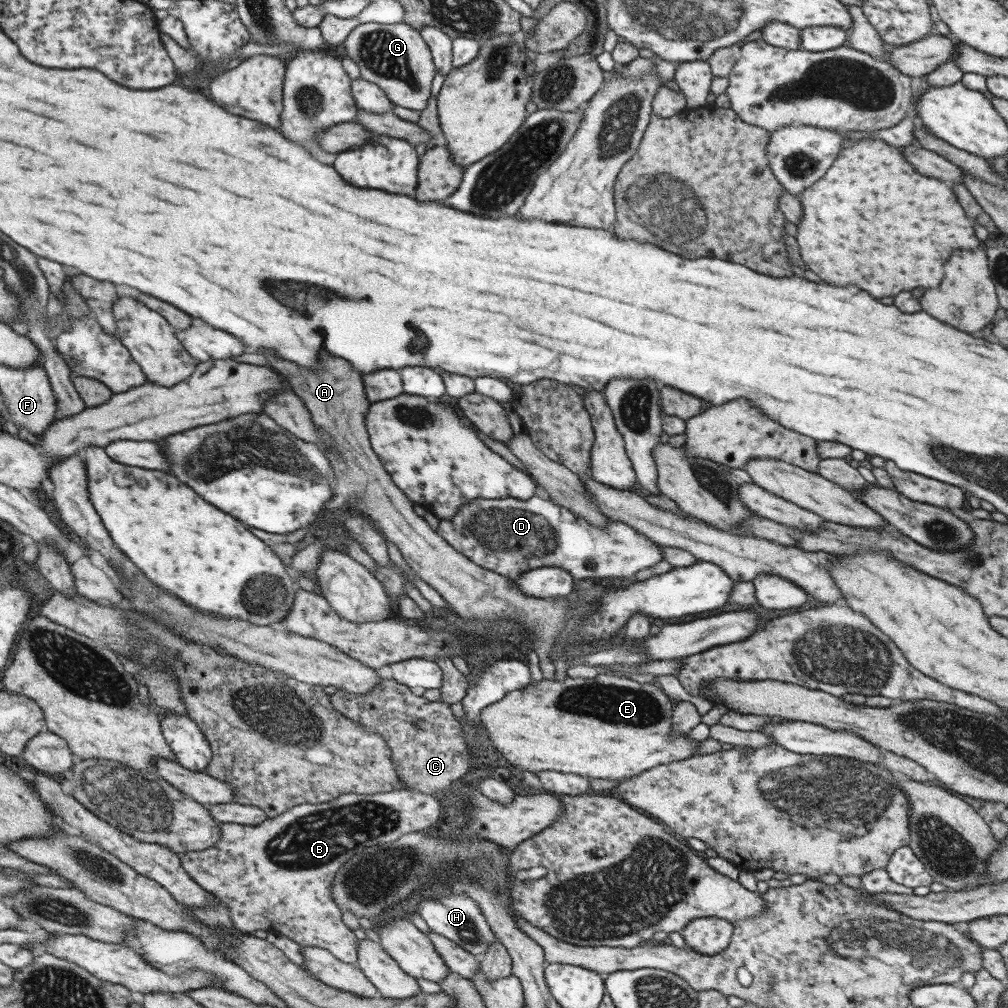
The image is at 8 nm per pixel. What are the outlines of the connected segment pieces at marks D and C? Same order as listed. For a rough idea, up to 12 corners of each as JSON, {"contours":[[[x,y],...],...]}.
{"contours":[[[541,493],[463,504],[435,530],[511,580],[552,566],[629,578],[661,545]],[[397,682],[328,697],[385,739],[402,788],[435,796],[471,767],[443,701]]]}

